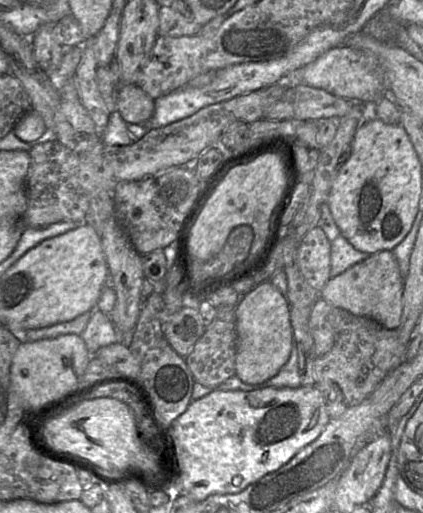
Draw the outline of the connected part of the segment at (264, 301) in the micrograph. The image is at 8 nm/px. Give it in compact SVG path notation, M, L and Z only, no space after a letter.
M270 281L256 285L235 307L237 351L236 376L247 384L261 384L273 378L289 359L293 330L289 303Z

